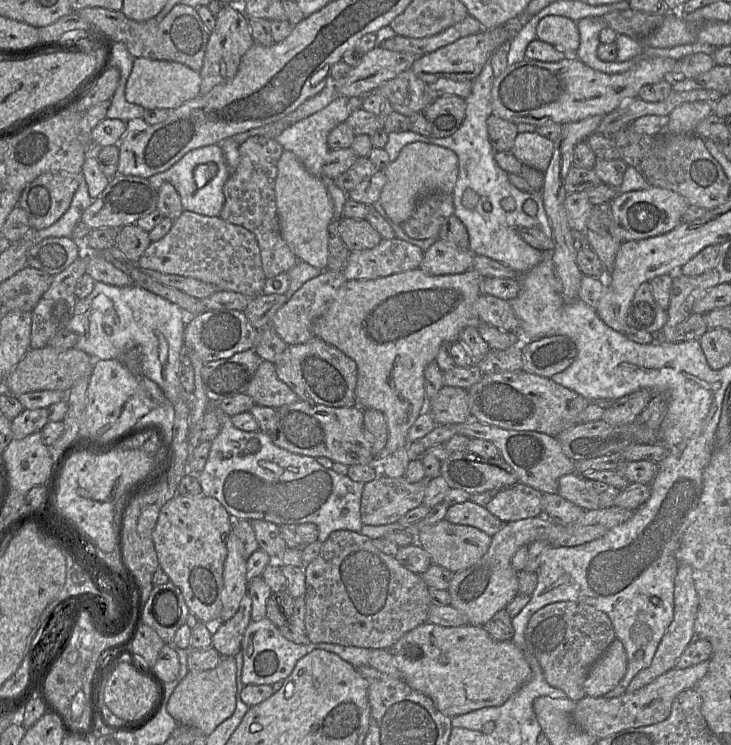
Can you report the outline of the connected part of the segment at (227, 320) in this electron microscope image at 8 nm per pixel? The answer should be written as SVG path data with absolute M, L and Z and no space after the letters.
M206 310L198 315L189 316L184 340L185 348L197 354L203 362L230 358L234 354L254 349L259 331L238 310Z

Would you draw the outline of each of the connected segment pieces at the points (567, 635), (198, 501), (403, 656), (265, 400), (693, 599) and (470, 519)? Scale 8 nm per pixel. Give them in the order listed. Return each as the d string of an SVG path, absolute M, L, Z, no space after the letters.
M574 601L548 604L536 611L525 630L526 648L538 660L544 678L574 702L586 697L584 682L590 668L616 639L608 615L595 607Z
M177 494L161 508L152 532L160 567L180 589L190 612L207 625L217 624L222 611L227 537L233 522L216 498Z
M426 622L398 640L390 648L390 653L408 686L428 696L438 710L448 717L501 706L532 678L532 670L523 652L512 641L494 640L483 626L443 627Z
M261 360L246 394L256 405L279 409L285 405L291 405L300 398L281 381L272 362Z
M679 564L674 579L674 616L665 632L651 664L641 670L629 683L626 693L635 692L653 682L660 675L675 667L679 657L694 640L694 624L698 610L698 594L695 588L692 568L687 564Z
M469 500L450 506L445 519L452 524L475 527L491 537L506 524L486 508Z

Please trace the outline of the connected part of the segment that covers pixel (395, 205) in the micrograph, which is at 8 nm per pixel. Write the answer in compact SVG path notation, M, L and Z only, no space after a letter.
M413 142L405 145L398 158L390 162L383 172L386 183L379 201L392 221L402 225L411 217L422 196L430 192L453 193L459 174L459 162L455 152L448 148Z

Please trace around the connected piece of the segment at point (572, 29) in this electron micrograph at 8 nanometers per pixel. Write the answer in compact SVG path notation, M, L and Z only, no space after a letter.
M546 16L536 27L536 38L561 49L567 55L575 55L580 45L577 23L562 16Z

